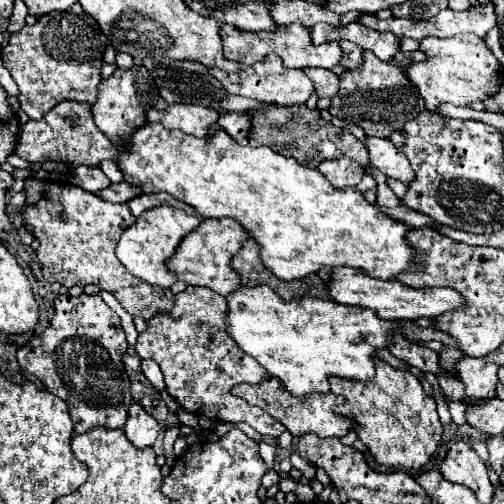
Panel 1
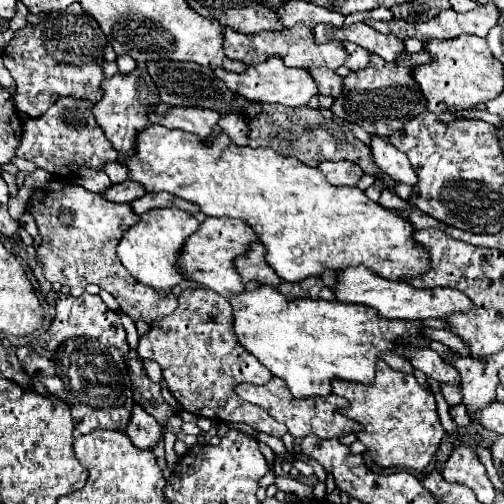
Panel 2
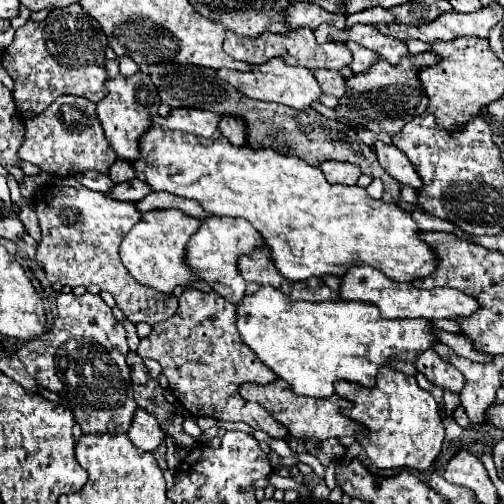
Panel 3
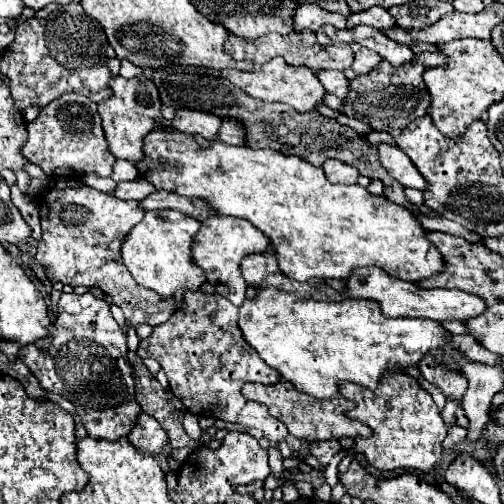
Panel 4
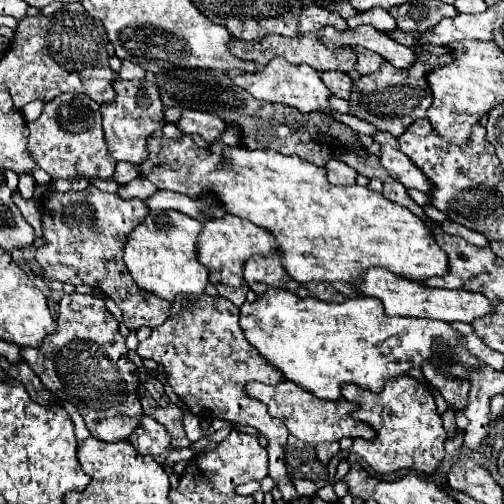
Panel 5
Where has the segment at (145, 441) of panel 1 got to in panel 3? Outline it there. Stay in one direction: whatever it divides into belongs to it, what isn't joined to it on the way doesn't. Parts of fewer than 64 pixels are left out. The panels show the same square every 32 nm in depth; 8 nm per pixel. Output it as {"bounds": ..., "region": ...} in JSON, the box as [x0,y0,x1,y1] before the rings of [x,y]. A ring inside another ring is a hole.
{"bounds":[128,408,166,452],"region":[[[136,408],[134,418],[132,418],[132,426],[128,430],[128,438],[132,440],[132,444],[144,452],[154,452],[166,438],[166,434],[162,432],[160,424],[156,422],[156,418],[148,412],[144,412],[142,408]]]}

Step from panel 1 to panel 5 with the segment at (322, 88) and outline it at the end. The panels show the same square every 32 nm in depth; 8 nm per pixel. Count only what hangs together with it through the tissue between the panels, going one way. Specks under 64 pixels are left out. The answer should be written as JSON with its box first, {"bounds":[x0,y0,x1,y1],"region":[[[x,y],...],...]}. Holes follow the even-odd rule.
{"bounds":[320,72,352,98],"region":[[[320,72],[320,78],[334,96],[338,96],[338,98],[350,96],[352,80],[344,72]]]}

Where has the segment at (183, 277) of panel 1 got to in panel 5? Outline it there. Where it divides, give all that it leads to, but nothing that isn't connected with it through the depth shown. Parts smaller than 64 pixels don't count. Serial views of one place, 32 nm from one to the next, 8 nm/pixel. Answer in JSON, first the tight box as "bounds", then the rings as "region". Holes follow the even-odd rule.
{"bounds":[196,214,276,306],"region":[[[226,214],[222,218],[212,218],[202,226],[196,246],[198,246],[196,254],[200,264],[208,268],[210,284],[214,284],[218,294],[228,298],[234,306],[242,306],[246,302],[246,292],[248,292],[248,284],[244,282],[244,276],[242,276],[244,260],[248,260],[248,256],[254,256],[254,254],[268,256],[270,252],[276,250],[276,240],[264,228],[258,228],[256,224],[244,218]]]}

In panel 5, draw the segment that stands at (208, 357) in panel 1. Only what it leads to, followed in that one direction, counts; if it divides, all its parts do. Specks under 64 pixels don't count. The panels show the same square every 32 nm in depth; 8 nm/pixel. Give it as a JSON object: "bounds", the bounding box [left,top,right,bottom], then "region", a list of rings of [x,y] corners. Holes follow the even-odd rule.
{"bounds":[136,296,298,502],"region":[[[188,296],[186,308],[176,316],[168,318],[162,326],[154,328],[152,334],[138,344],[136,354],[140,358],[156,360],[176,392],[176,396],[186,404],[186,408],[200,418],[220,418],[232,424],[254,426],[268,438],[268,456],[270,456],[270,476],[276,482],[276,488],[282,492],[284,502],[298,498],[292,480],[288,480],[284,466],[284,446],[288,438],[288,428],[282,420],[276,420],[268,414],[266,406],[258,400],[246,396],[244,386],[250,380],[278,384],[284,380],[280,370],[268,364],[252,344],[244,338],[244,332],[238,324],[238,308],[224,300],[222,296]]]}

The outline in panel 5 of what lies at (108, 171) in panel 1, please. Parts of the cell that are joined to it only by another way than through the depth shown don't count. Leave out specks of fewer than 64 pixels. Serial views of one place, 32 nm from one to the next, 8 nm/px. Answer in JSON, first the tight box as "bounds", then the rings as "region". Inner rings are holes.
{"bounds":[112,162,140,184],"region":[[[118,162],[118,164],[116,164],[116,168],[114,168],[114,176],[112,176],[112,178],[114,178],[118,184],[124,184],[124,182],[134,180],[138,174],[140,174],[140,172],[138,172],[138,168],[136,168],[134,164]]]}

